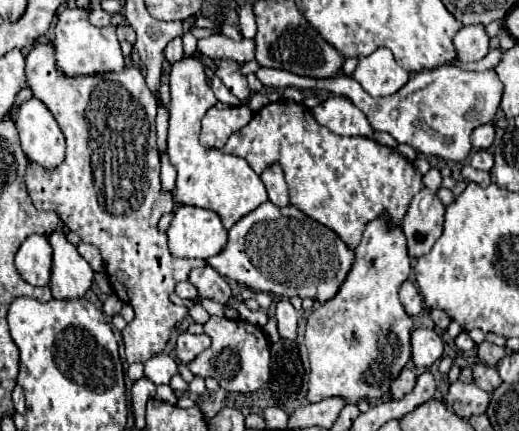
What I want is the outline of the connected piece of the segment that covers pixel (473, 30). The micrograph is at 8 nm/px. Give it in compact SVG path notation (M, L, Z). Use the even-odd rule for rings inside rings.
M464 25L454 37L458 61L470 63L482 59L488 53L488 41L490 37L484 25Z

